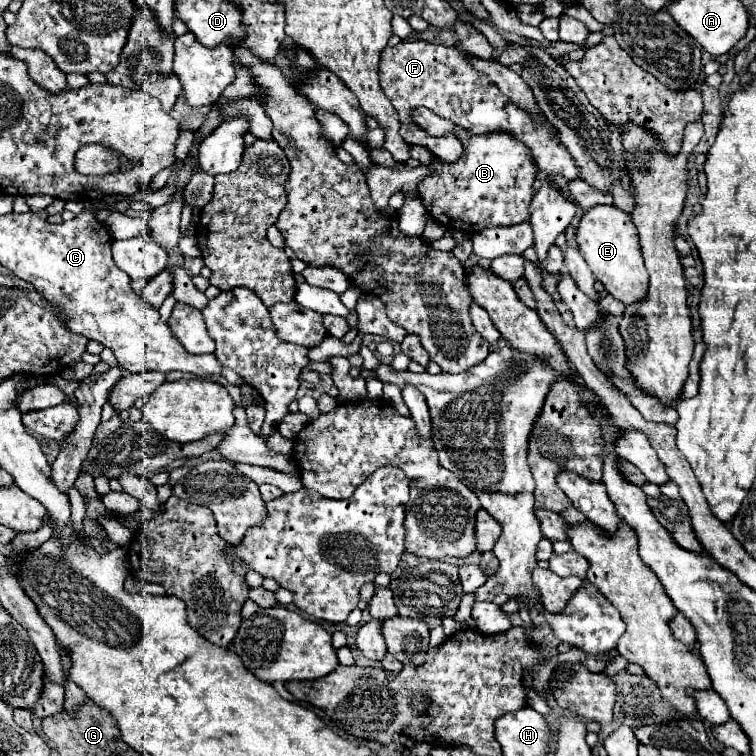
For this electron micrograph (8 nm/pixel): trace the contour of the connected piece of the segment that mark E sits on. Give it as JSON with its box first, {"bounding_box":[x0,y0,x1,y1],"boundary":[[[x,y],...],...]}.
{"bounding_box":[575,205,649,303],"boundary":[[[597,205],[587,209],[579,221],[575,231],[575,239],[583,259],[593,271],[595,279],[603,283],[605,291],[623,303],[645,299],[649,275],[643,265],[643,257],[639,251],[639,237],[631,217],[615,205]]]}

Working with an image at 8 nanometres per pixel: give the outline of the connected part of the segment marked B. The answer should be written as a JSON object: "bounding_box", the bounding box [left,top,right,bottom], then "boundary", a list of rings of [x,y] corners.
{"bounding_box":[417,133,537,235],"boundary":[[[459,133],[465,155],[461,161],[443,163],[433,159],[437,175],[431,175],[417,185],[419,199],[427,213],[449,231],[463,231],[473,235],[481,229],[517,225],[529,221],[529,203],[533,197],[533,181],[537,167],[531,161],[529,149],[507,133],[465,135]]]}

